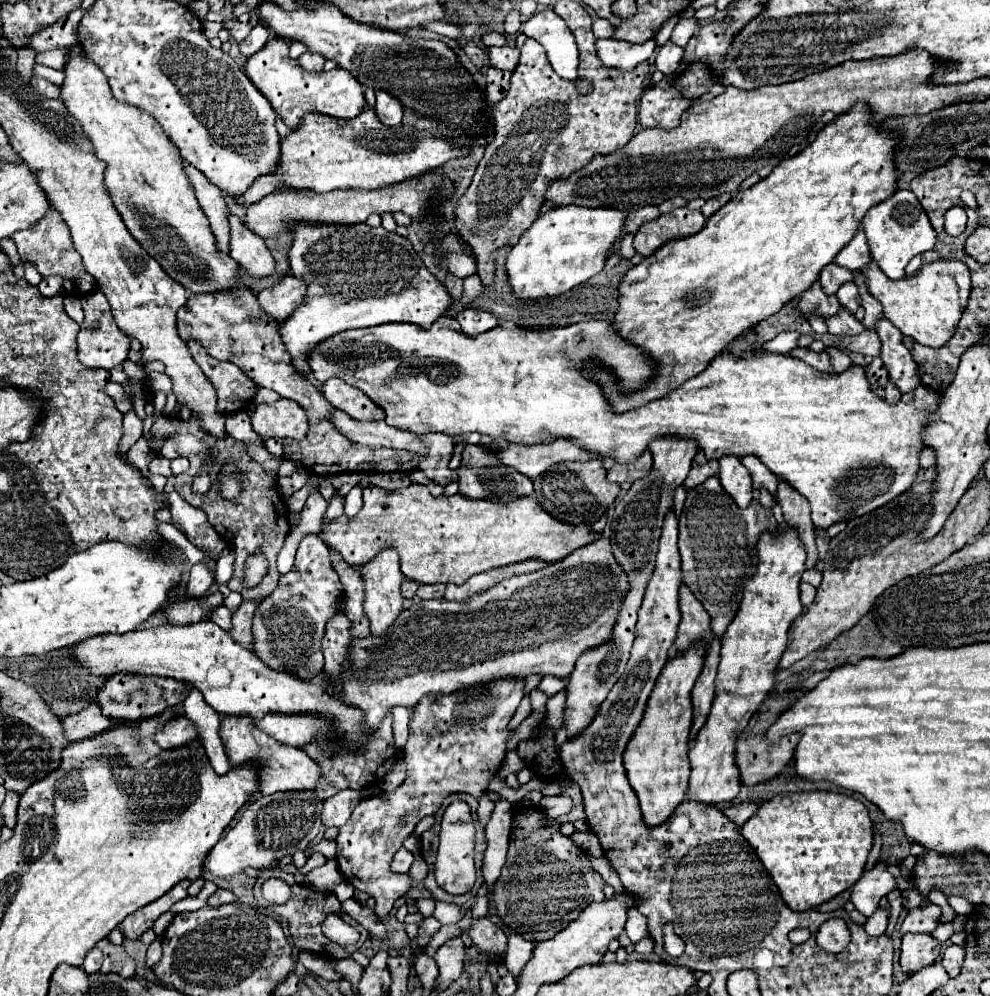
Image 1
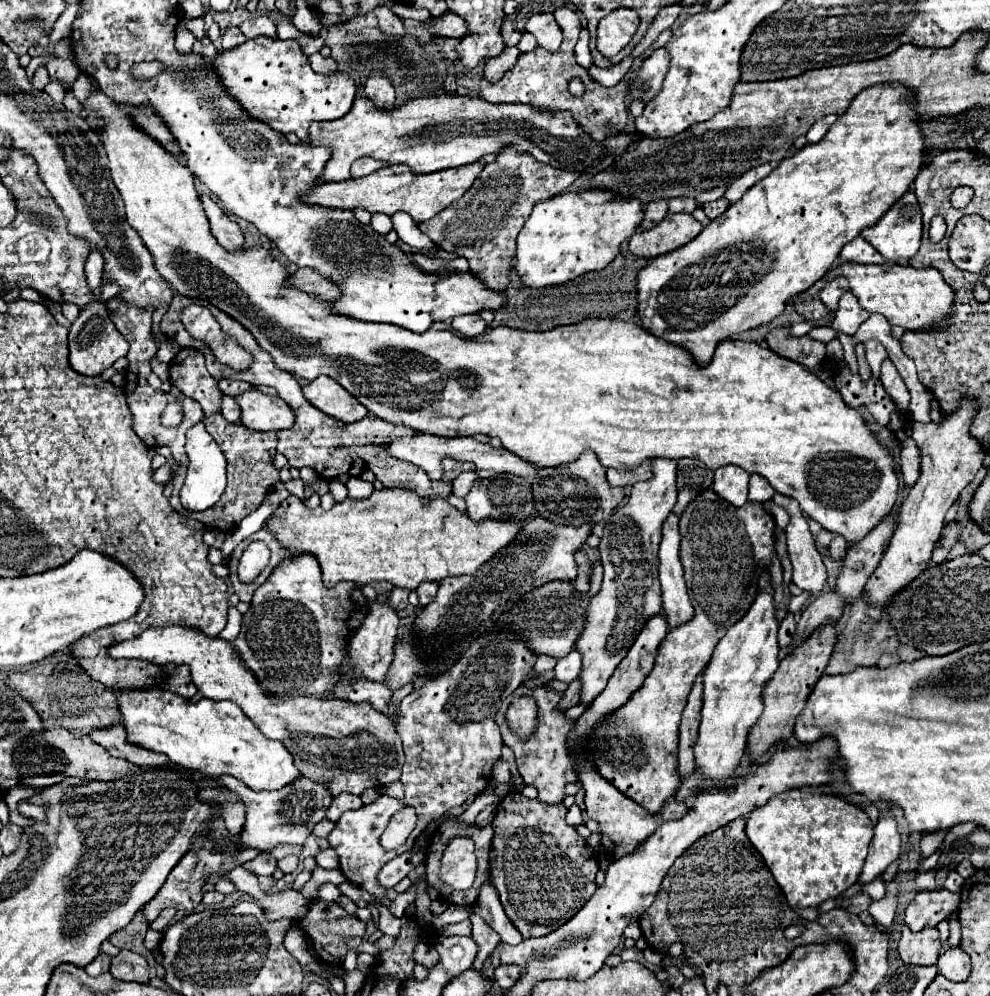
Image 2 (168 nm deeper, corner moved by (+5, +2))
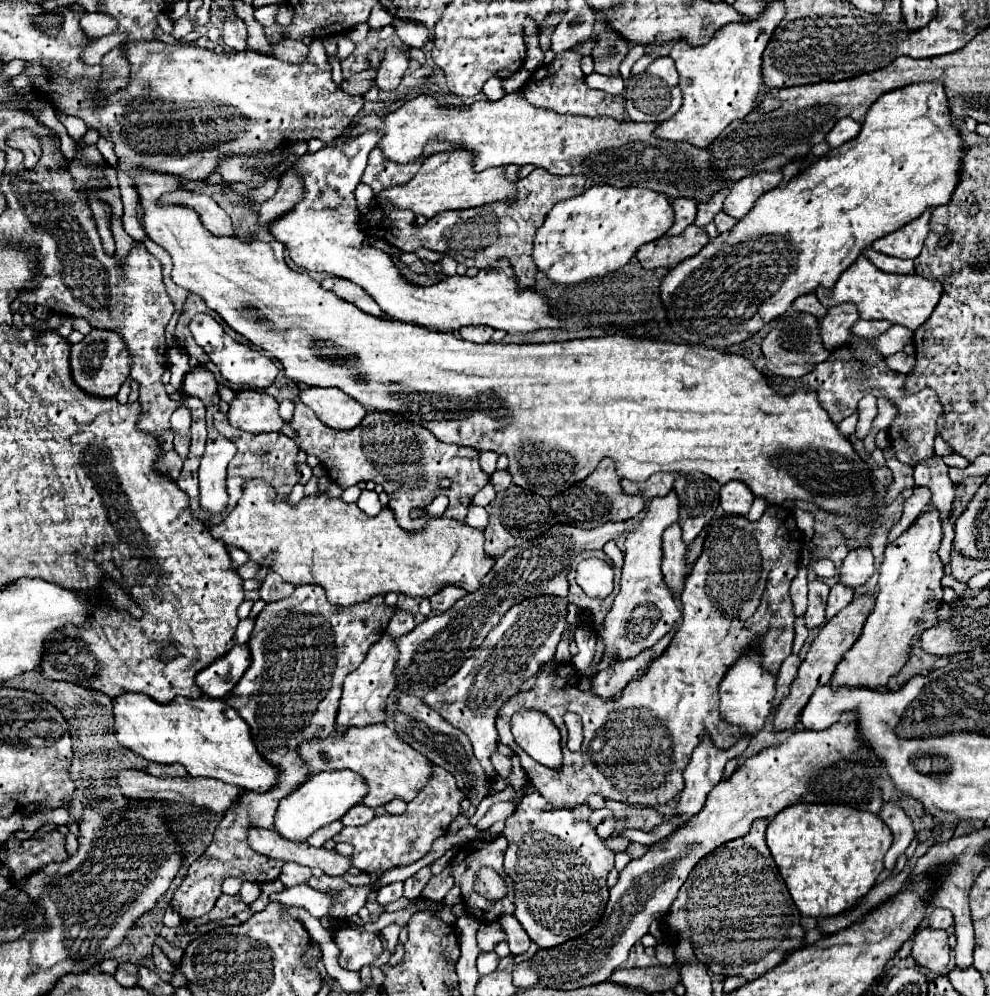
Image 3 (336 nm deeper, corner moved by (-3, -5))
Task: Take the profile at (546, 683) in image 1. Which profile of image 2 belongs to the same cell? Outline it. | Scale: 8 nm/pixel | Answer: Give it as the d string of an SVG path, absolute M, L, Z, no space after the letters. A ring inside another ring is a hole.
M573 646L573 650L557 660L557 666L555 666L555 678L557 680L563 680L563 682L573 682L581 672L581 654L577 650L577 646Z

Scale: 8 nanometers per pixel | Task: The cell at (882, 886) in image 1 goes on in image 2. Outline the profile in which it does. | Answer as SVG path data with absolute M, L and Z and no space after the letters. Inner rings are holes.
M881 814L879 822L875 824L875 836L869 846L869 856L863 866L863 874L859 878L859 884L865 886L871 880L875 880L885 868L899 858L899 846L901 838L897 832L897 822L889 814Z

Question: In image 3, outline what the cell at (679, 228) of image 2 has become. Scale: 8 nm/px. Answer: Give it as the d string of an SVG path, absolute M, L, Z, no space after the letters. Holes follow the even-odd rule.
M689 225L681 235L675 237L659 237L651 243L645 243L637 251L637 259L645 269L657 269L657 267L675 267L677 263L697 255L705 245L709 237L703 227Z

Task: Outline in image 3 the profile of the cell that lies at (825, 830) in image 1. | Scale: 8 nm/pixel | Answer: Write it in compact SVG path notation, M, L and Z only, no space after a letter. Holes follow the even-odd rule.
M795 803L769 819L767 847L789 893L807 917L829 917L845 911L869 893L883 871L883 855L893 835L879 815L847 805Z

